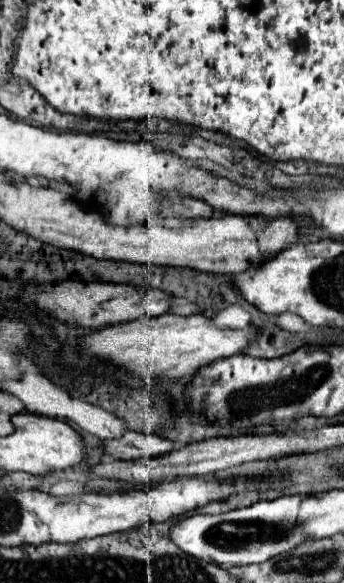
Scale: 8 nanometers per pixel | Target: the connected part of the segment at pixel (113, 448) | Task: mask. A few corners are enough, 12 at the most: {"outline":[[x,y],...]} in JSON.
{"outline":[[128,432],[106,440],[118,460],[154,458],[174,450],[156,434]]}

